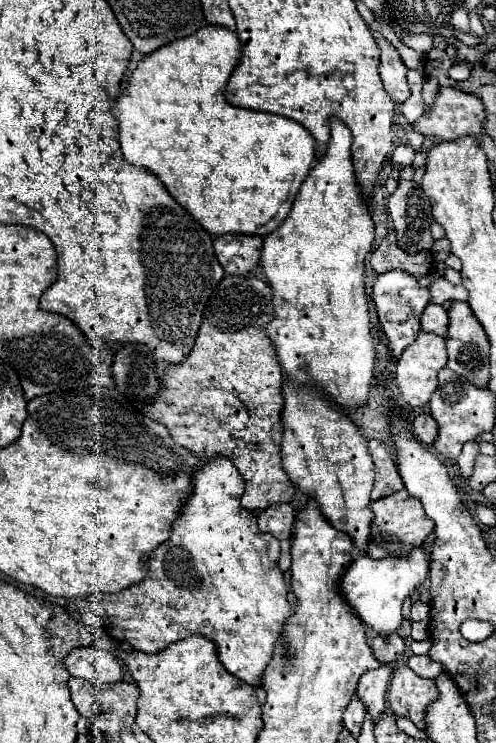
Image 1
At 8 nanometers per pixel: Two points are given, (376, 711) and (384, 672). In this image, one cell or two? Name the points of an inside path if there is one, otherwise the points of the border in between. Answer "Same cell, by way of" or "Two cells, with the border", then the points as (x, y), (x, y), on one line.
Same cell, by way of (377, 692)

